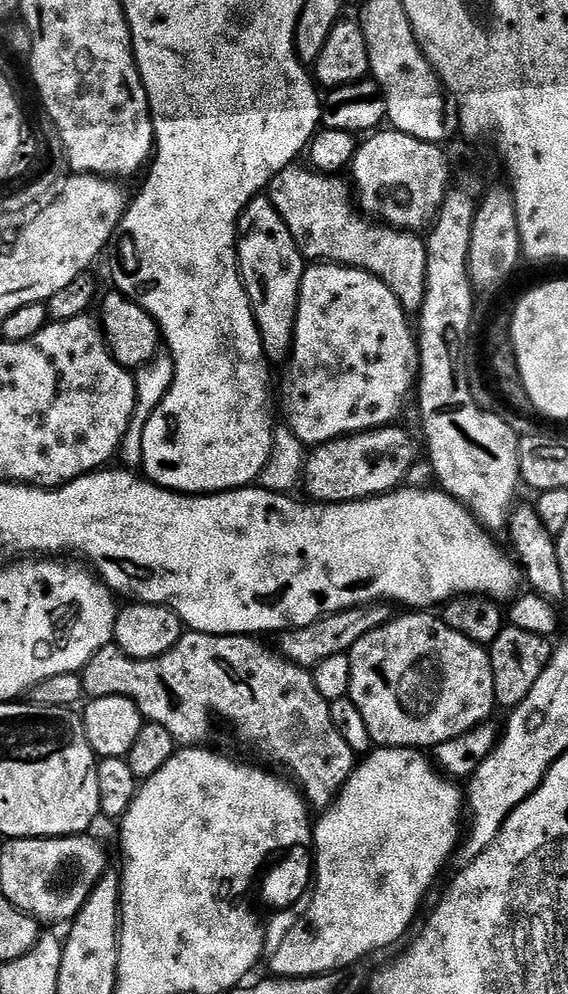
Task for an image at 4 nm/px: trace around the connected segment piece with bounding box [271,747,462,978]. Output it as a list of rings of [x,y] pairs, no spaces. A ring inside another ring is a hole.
[[[382,748],[367,753],[357,763],[352,776],[344,783],[339,796],[327,809],[328,812],[320,821],[314,824],[314,883],[317,893],[307,901],[308,909],[304,917],[285,934],[280,940],[280,945],[272,952],[272,972],[276,978],[299,978],[301,976],[321,976],[324,972],[348,970],[359,962],[363,956],[376,952],[379,948],[388,948],[396,943],[408,928],[408,923],[416,914],[420,902],[424,898],[428,887],[436,878],[440,866],[453,855],[458,844],[458,830],[456,834],[456,822],[462,814],[462,792],[460,792],[451,779],[443,778],[430,764],[427,759],[423,760],[419,751],[410,748]]]

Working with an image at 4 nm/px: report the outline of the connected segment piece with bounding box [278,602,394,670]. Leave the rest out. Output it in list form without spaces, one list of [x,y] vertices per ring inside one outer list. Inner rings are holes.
[[[384,602],[374,604],[362,604],[359,608],[347,608],[344,612],[333,612],[331,616],[322,616],[305,628],[293,628],[279,637],[279,651],[290,662],[294,662],[300,668],[315,670],[326,658],[342,656],[352,651],[352,647],[366,634],[384,627],[393,619],[389,605]]]

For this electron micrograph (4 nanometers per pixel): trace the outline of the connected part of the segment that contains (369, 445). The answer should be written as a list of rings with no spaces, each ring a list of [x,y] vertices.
[[[396,427],[373,428],[370,432],[360,432],[357,436],[346,436],[313,447],[302,477],[303,487],[308,487],[312,495],[309,497],[322,504],[345,504],[397,491],[416,464],[416,444],[406,429]]]

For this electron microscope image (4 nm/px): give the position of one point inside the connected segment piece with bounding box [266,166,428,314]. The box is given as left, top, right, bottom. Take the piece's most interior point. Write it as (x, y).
(325, 228)

